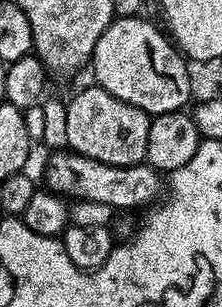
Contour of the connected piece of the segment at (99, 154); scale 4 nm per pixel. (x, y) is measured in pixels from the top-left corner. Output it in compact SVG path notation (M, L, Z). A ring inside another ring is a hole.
M90 84L81 90L69 102L65 110L65 138L69 141L68 149L75 154L82 154L91 160L99 160L112 166L139 166L147 156L147 136L151 132L151 116L146 110L135 108L135 104L127 104L119 100L119 96L111 96L103 87Z

